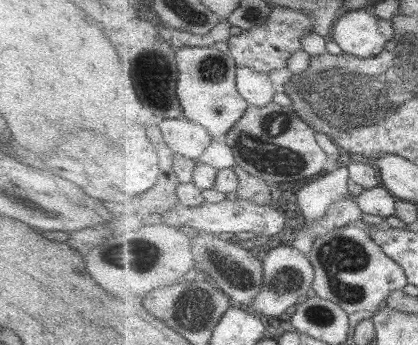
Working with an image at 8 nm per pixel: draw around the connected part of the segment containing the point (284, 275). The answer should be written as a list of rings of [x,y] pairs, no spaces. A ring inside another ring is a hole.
[[[293,245],[277,246],[271,249],[262,260],[263,262],[263,289],[258,297],[253,299],[250,307],[247,310],[256,310],[261,315],[268,316],[277,321],[281,317],[285,317],[285,311],[289,307],[297,306],[302,301],[307,293],[313,287],[316,271],[313,264],[309,261],[307,255],[301,250],[298,250]]]

